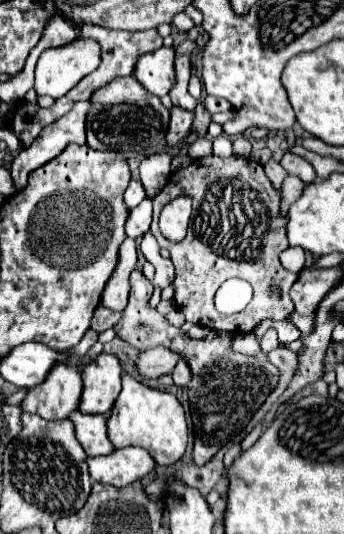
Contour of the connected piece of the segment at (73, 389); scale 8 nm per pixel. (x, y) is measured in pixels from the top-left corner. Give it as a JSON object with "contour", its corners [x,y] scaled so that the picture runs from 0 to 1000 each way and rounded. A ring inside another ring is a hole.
{"contour":[[[221,680],[221,687],[163,687],[163,695],[151,695],[151,702],[140,702],[140,713],[128,713],[116,725],[93,725],[81,732],[81,740],[58,762],[81,773],[105,773],[105,777],[128,781],[134,788],[169,788],[169,785],[198,785],[203,773],[215,773],[227,766],[233,740],[238,740],[238,706],[227,699],[227,680]]]}

